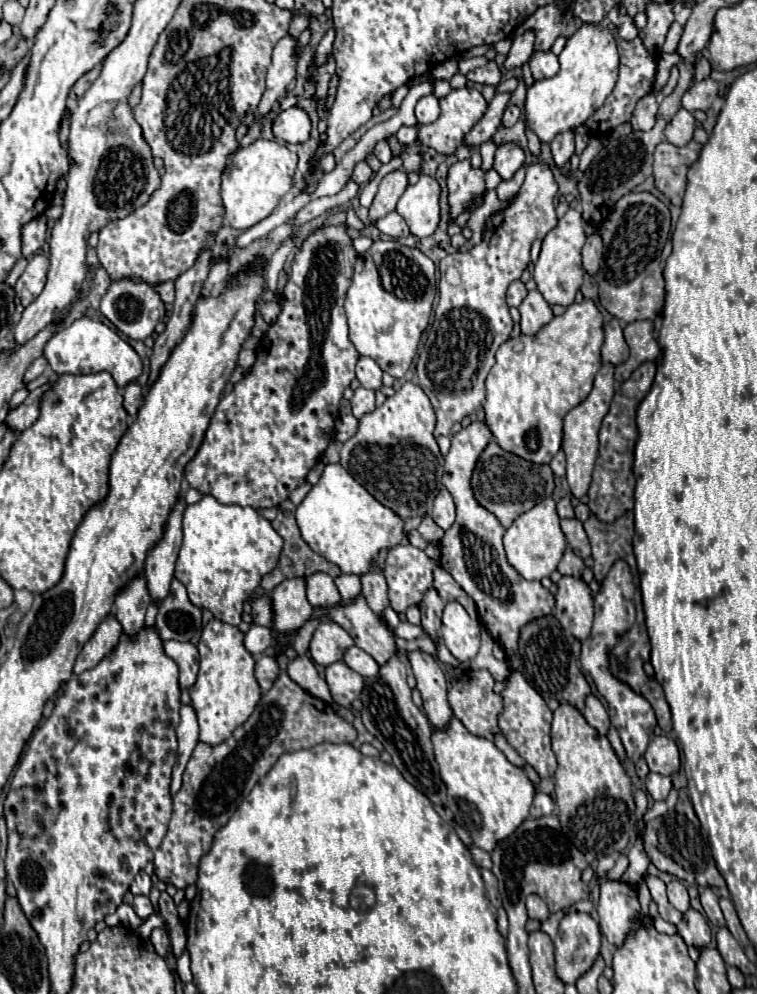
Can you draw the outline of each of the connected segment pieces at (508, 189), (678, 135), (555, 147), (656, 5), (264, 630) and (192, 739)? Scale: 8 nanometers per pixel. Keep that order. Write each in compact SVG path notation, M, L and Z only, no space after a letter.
M521 167L521 169L515 173L513 179L509 179L509 181L501 181L501 183L497 185L497 189L495 189L499 201L509 201L509 199L513 199L515 193L519 191L521 183L523 183L523 177L525 177L525 167Z
M679 109L675 113L675 117L667 123L665 137L667 137L669 143L673 143L677 147L683 147L683 145L687 145L691 141L693 131L695 131L693 115L687 109Z
M573 131L559 133L559 135L551 141L551 153L553 153L555 167L563 169L563 167L569 163L569 157L575 153L575 139L573 139Z
M647 1L647 25L639 31L639 37L643 39L643 45L651 53L659 53L665 41L665 35L669 31L669 25L673 23L673 3L671 1Z
M251 625L251 629L245 633L245 647L257 655L257 653L263 653L271 647L273 643L273 633L269 627L263 627L263 625Z
M191 705L181 707L181 719L179 719L179 727L177 727L177 739L179 739L179 749L177 749L177 763L173 767L171 774L171 795L175 795L182 786L183 771L185 765L199 741L199 733L197 733L197 717Z

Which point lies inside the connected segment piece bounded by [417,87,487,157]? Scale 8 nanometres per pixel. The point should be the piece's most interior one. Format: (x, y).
(461, 110)

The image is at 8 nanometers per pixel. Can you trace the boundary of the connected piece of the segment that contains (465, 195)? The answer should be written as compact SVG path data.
M469 161L455 163L449 169L447 177L449 187L449 205L451 205L451 217L455 219L461 209L471 203L473 197L481 195L485 191L485 179L481 169L473 169Z

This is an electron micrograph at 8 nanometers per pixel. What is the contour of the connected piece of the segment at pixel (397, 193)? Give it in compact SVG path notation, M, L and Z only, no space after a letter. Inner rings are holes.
M403 169L385 175L369 207L369 225L375 225L381 217L395 211L395 205L405 189L407 189L407 173Z

